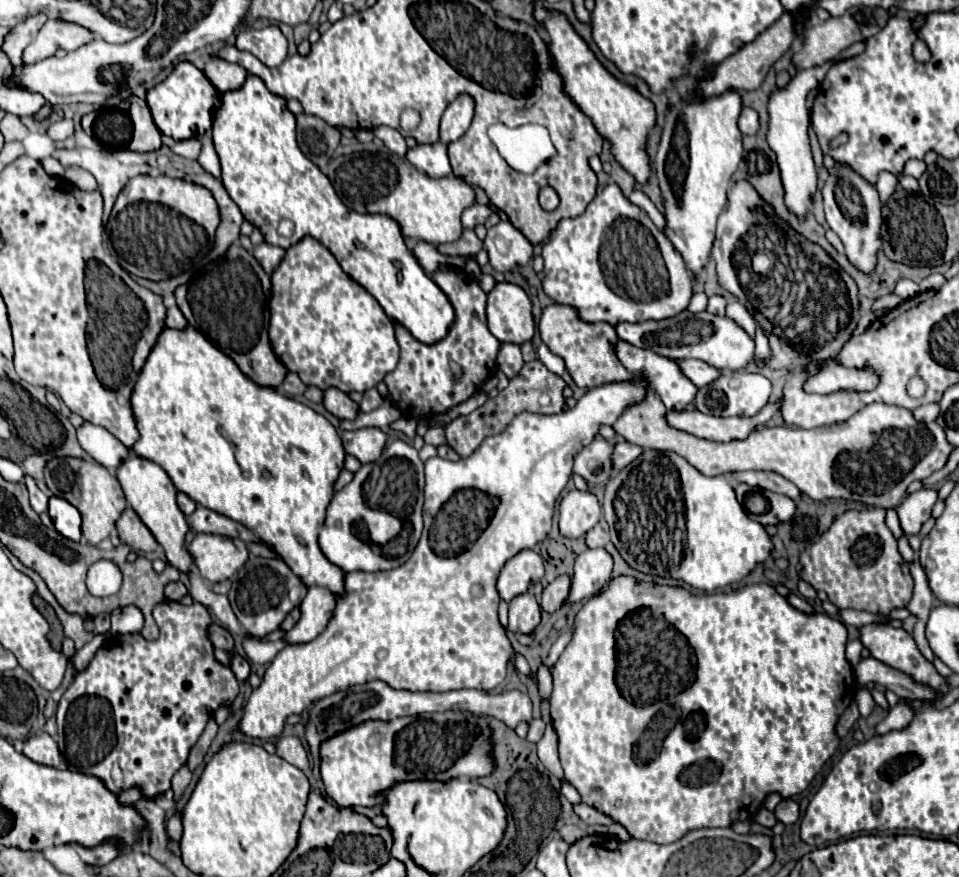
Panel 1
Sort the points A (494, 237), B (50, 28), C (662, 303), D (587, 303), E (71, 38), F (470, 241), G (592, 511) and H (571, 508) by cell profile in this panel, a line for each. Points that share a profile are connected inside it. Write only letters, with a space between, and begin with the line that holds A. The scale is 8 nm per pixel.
A
B E
C D
F
G H

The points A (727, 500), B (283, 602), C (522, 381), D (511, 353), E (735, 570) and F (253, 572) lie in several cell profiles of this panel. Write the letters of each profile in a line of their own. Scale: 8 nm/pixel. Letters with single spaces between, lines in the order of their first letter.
A E
B F
C
D

